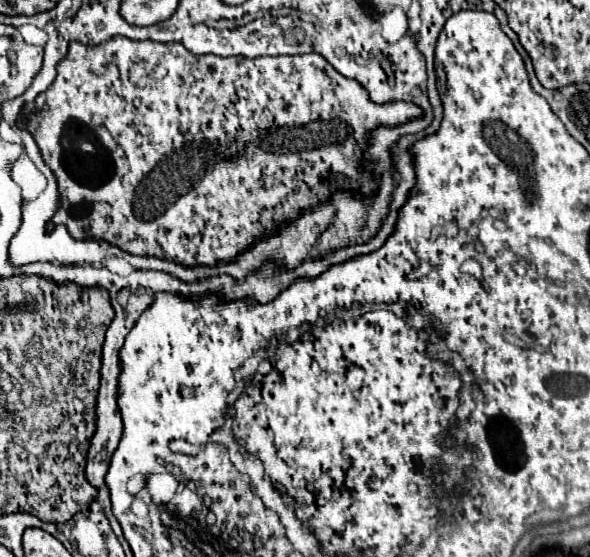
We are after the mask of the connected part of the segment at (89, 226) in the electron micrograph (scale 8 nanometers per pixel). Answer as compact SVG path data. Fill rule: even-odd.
M124 36L110 38L108 42L96 44L96 46L84 46L80 42L70 42L68 54L60 60L60 66L56 66L56 80L44 94L38 94L34 102L26 102L20 110L20 128L28 130L48 164L48 168L54 172L58 180L58 192L60 192L60 208L56 210L52 222L64 224L72 238L76 240L106 240L112 246L130 252L134 256L156 256L164 258L182 266L216 266L220 262L234 262L234 258L252 248L260 238L274 234L282 224L296 220L304 210L310 210L316 206L316 202L328 202L328 194L332 190L348 190L356 192L362 198L376 194L376 178L372 172L362 168L362 156L368 148L368 140L372 130L380 126L400 126L408 120L416 120L424 116L424 110L410 102L386 102L376 104L370 100L364 86L360 86L356 80L344 78L338 74L324 56L320 54L300 54L300 56L258 56L258 58L244 58L244 56L232 56L222 58L214 54L196 56L188 52L182 44L160 44L160 42L134 42ZM102 134L108 134L112 140L108 140L112 146L104 144L106 140Z

